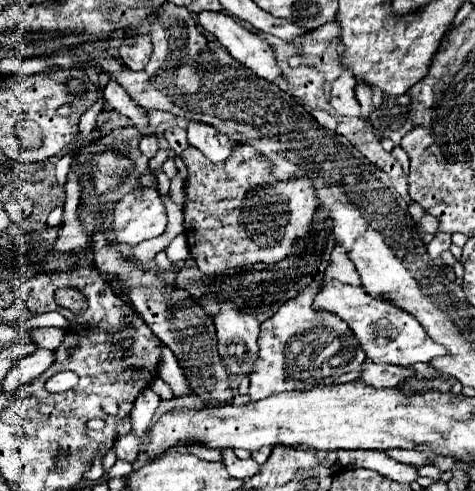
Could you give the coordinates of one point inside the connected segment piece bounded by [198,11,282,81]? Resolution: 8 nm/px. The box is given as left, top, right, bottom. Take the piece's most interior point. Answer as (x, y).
(249, 49)

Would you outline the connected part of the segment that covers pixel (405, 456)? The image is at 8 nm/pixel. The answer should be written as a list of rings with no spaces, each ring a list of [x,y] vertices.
[[[392,449],[392,451],[386,451],[386,455],[390,455],[392,459],[400,461],[400,463],[408,463],[408,465],[414,465],[414,467],[430,463],[418,449]]]

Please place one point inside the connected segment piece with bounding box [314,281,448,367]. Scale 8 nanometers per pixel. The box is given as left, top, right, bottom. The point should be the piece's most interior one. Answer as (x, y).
(388, 335)

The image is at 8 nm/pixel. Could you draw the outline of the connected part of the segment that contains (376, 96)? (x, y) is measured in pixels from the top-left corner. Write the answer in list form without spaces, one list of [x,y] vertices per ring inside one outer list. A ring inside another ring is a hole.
[[[358,81],[358,83],[356,83],[356,99],[358,99],[360,107],[362,107],[360,117],[364,117],[364,119],[368,121],[368,113],[372,113],[374,107],[382,103],[382,93],[380,93],[378,89],[370,89],[366,83],[362,85],[362,83]]]

